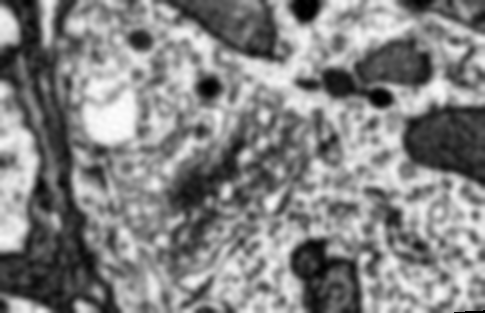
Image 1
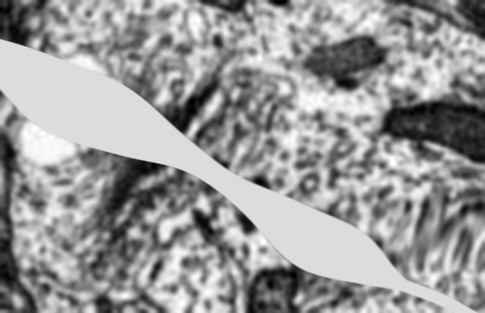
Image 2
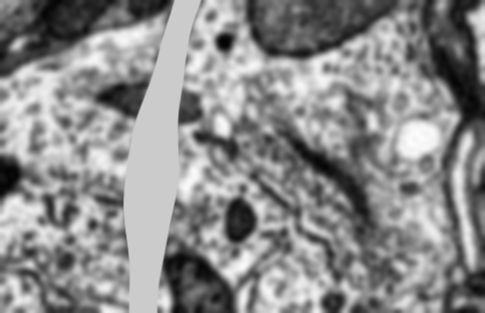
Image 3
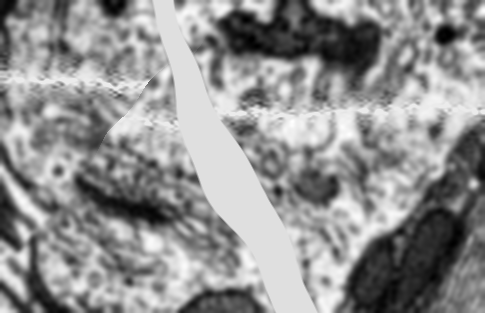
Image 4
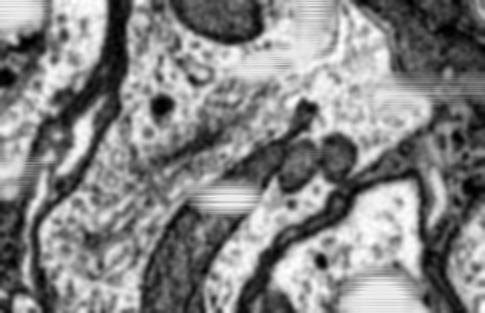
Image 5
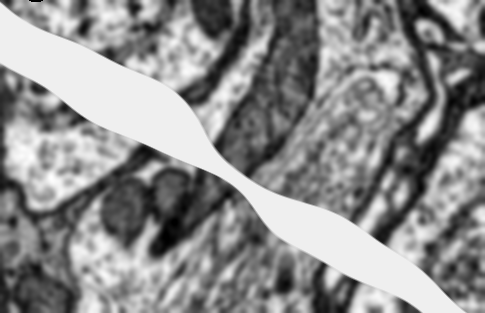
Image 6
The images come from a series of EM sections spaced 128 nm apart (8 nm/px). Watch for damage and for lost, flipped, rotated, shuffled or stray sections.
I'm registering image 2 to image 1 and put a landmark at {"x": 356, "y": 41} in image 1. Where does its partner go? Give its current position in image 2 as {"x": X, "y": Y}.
{"x": 325, "y": 30}

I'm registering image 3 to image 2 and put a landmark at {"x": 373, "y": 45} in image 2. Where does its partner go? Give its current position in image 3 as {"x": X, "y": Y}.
{"x": 86, "y": 80}

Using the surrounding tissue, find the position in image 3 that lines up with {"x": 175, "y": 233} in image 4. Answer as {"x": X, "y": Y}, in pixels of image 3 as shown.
{"x": 293, "y": 116}

